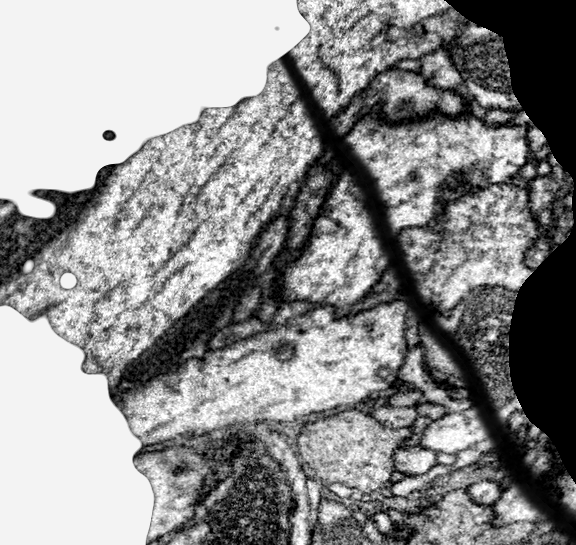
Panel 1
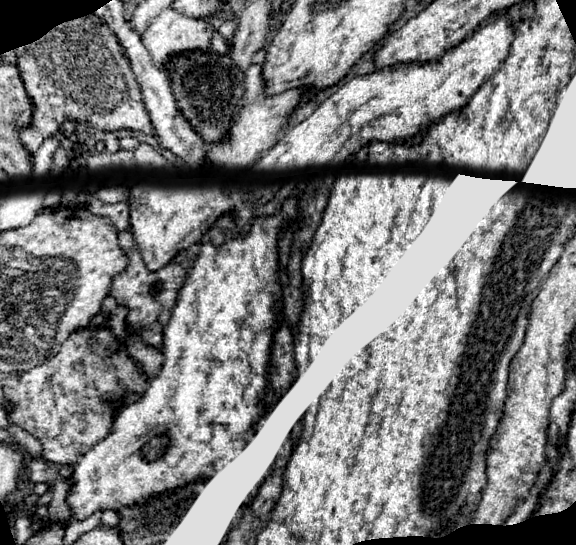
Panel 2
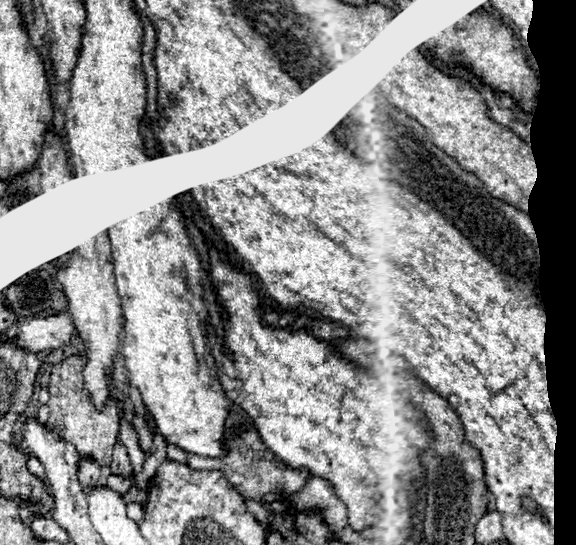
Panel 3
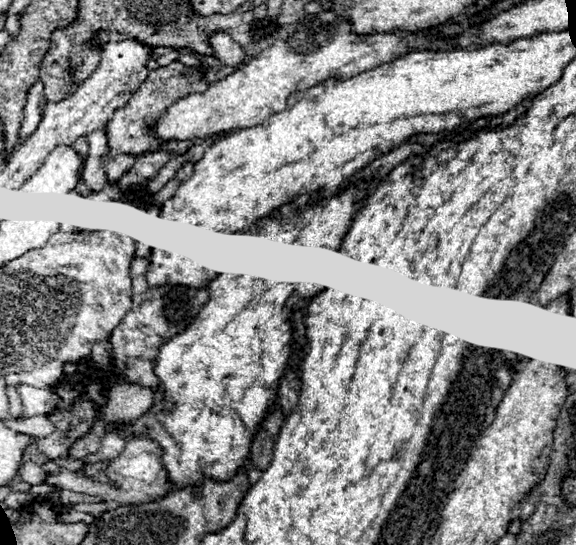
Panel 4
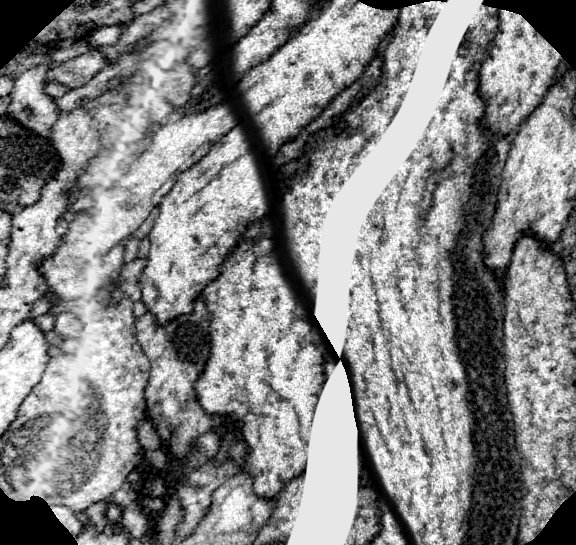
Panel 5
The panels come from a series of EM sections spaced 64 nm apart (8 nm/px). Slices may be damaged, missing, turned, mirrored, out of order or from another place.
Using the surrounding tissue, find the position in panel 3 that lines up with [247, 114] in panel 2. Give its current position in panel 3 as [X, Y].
[70, 270]

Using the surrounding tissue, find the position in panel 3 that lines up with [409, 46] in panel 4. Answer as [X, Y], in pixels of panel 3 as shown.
[59, 109]

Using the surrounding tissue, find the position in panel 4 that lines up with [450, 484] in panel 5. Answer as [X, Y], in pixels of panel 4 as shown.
[344, 541]

